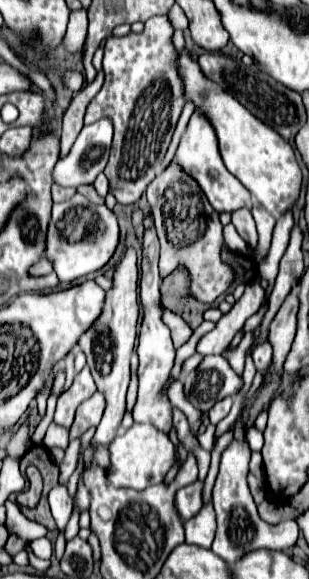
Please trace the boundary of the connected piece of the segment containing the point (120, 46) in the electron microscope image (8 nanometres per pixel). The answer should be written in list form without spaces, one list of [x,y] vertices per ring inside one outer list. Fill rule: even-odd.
[[[153,16],[145,22],[145,30],[141,34],[127,34],[123,38],[111,36],[105,44],[105,84],[87,106],[85,124],[97,122],[103,116],[113,120],[115,136],[105,174],[109,178],[109,190],[115,194],[119,204],[135,204],[149,186],[149,182],[153,182],[171,144],[171,136],[175,132],[179,114],[185,106],[185,88],[181,82],[181,74],[177,74],[177,58],[181,56],[181,52],[173,46],[173,32],[175,28],[167,16]]]

